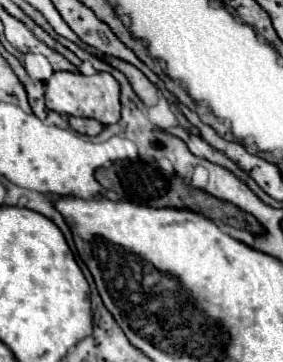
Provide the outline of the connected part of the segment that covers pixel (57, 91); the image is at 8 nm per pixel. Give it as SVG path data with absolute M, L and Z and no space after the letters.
M56 71L50 81L46 81L46 107L68 117L92 117L102 125L112 125L120 121L120 85L110 73L96 71L92 77L82 73Z

